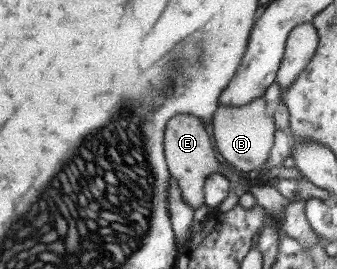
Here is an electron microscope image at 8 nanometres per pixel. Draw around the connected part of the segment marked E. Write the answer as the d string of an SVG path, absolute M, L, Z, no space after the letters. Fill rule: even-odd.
M190 113L175 114L166 122L164 128L163 155L169 175L176 179L178 192L182 193L183 200L192 207L202 207L204 179L212 173L219 173L228 178L230 188L237 197L247 191L247 182L234 170L224 168L216 160L210 144L209 129L202 126L200 119Z

